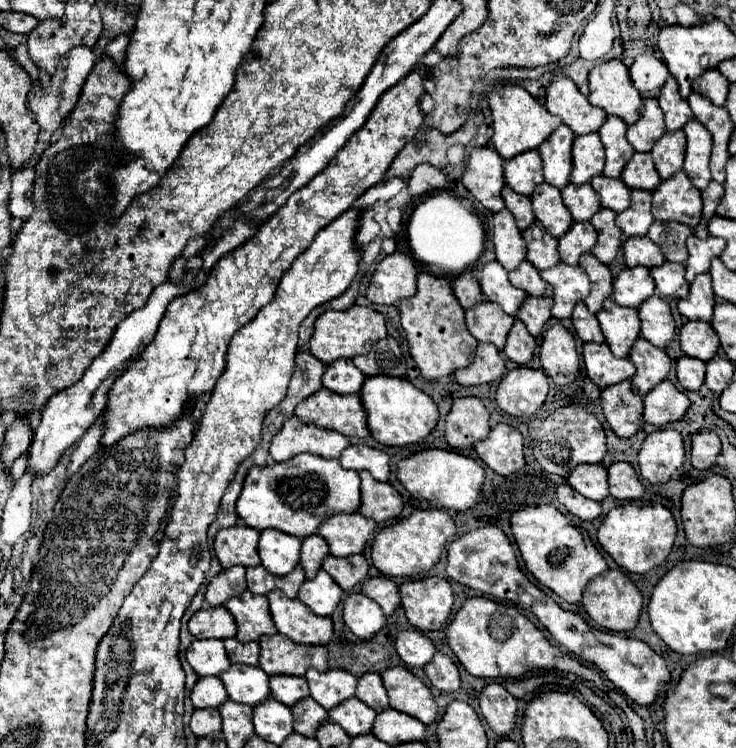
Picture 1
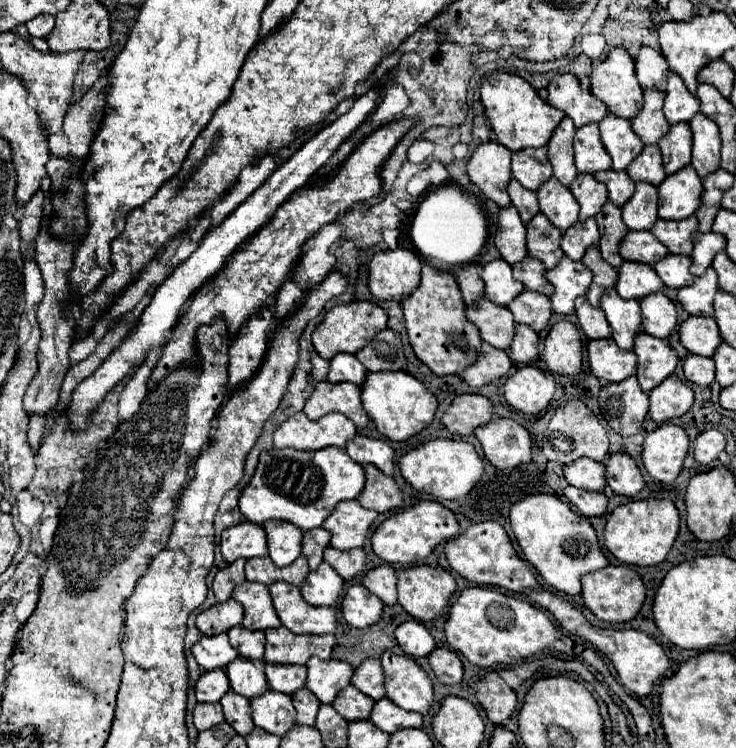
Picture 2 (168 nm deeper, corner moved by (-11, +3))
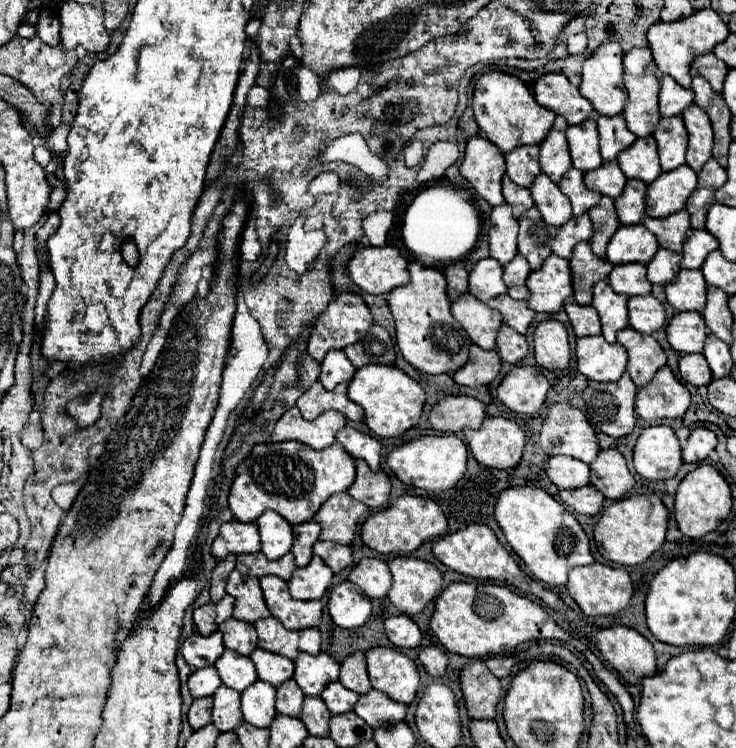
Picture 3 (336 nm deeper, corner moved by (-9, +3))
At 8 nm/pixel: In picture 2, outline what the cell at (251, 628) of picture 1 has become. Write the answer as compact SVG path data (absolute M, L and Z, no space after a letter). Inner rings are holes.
M245 581L243 585L235 587L233 599L239 601L245 609L243 617L243 627L257 631L257 629L269 629L269 627L279 627L281 621L273 609L273 599L269 593L269 587L263 583L253 583Z

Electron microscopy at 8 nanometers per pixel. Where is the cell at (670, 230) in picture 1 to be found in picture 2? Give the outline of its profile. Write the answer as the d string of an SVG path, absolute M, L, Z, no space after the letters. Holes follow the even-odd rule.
M687 217L681 221L659 219L651 233L669 249L669 253L691 255L693 253L693 233L697 231L697 217Z

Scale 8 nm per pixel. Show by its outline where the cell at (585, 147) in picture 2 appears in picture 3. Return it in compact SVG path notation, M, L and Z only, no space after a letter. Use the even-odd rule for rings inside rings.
M587 117L587 121L583 121L579 125L567 127L567 141L569 141L571 159L573 159L575 169L591 171L603 163L603 159L599 155L597 123L593 117Z

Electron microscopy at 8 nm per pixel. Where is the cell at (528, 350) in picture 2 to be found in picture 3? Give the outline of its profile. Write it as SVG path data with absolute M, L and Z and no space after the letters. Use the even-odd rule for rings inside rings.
M501 325L495 345L497 345L495 349L497 349L501 361L505 361L505 363L517 363L519 359L523 359L527 355L525 337L521 333L517 333L515 329L509 329L509 325Z

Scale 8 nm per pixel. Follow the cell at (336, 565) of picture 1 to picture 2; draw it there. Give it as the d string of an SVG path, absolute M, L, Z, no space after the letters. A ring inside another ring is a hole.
M333 547L325 549L323 559L345 579L351 581L367 571L367 555L363 549L349 549L349 551L339 551Z

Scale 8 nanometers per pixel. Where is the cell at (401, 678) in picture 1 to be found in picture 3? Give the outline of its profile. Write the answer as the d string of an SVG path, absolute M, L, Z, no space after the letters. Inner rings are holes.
M375 647L365 651L367 671L373 689L387 693L393 701L409 705L419 689L419 673L415 663L397 649Z

